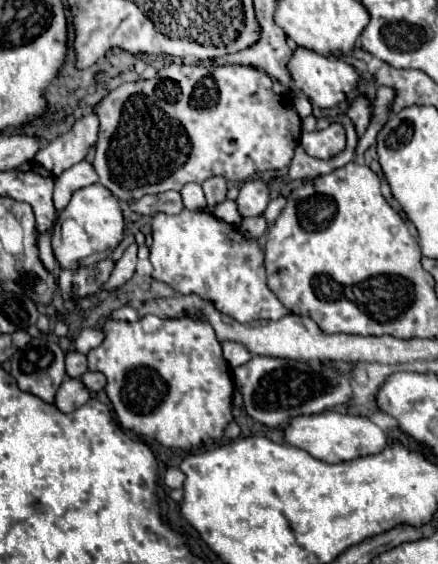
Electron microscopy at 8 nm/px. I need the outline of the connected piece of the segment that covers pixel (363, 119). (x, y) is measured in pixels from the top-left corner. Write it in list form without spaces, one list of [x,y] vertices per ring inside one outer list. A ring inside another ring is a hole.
[[[357,97],[353,101],[353,105],[349,107],[347,115],[353,119],[355,127],[357,127],[357,135],[361,137],[361,133],[365,133],[365,125],[369,125],[369,117],[371,117],[371,105],[365,97]]]

